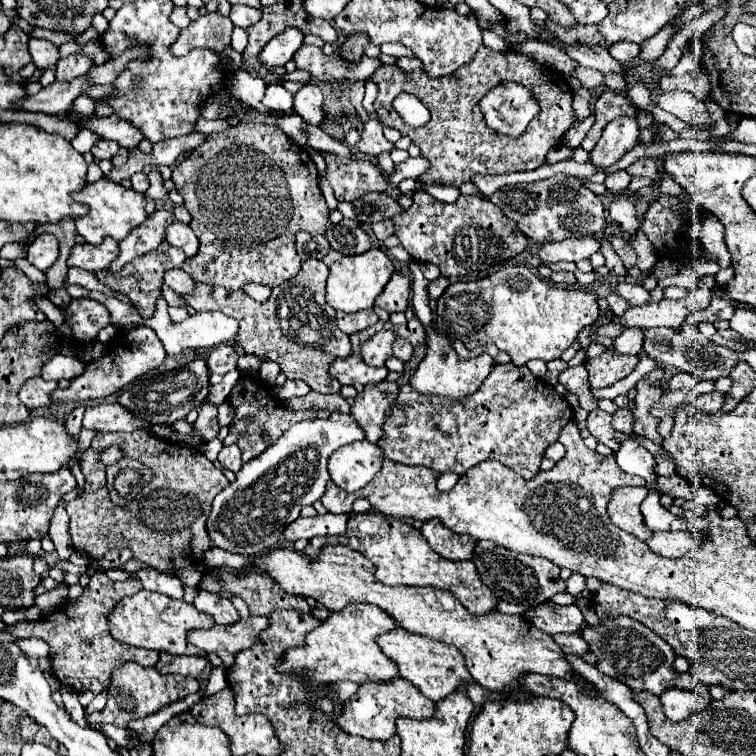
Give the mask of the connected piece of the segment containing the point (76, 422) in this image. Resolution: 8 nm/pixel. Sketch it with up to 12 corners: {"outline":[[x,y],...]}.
{"outline":[[79,405],[65,419],[72,438],[80,436],[86,407]]}

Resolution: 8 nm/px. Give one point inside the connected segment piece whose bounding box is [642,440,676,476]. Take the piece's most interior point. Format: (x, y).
(664, 466)

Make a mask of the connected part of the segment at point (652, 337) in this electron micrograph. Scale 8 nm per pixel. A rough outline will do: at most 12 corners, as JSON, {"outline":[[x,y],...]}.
{"outline":[[688,322],[650,328],[646,356],[698,380],[730,376],[740,352]]}

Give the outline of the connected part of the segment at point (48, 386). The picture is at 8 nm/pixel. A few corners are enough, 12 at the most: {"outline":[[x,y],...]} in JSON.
{"outline":[[30,378],[20,388],[20,400],[34,408],[50,406],[58,382]]}

